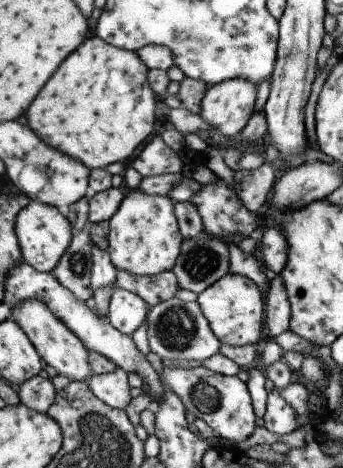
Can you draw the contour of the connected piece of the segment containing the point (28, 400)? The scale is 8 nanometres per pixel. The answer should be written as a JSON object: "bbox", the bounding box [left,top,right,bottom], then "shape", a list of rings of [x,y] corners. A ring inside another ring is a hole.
{"bbox":[19,376,57,413],"shape":[[[36,376],[20,386],[19,396],[29,408],[47,413],[56,399],[57,391],[49,378]]]}

